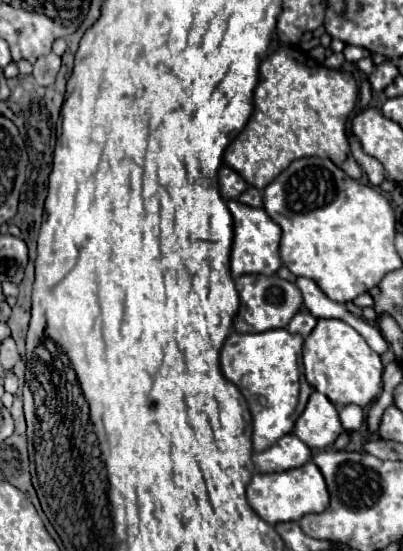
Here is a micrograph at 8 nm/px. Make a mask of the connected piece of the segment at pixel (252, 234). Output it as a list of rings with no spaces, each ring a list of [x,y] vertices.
[[[228,201],[228,209],[234,219],[234,243],[232,243],[232,275],[240,277],[246,273],[262,273],[262,275],[274,275],[282,261],[278,253],[280,245],[280,227],[268,219],[266,211],[260,207],[248,207],[240,201]]]

